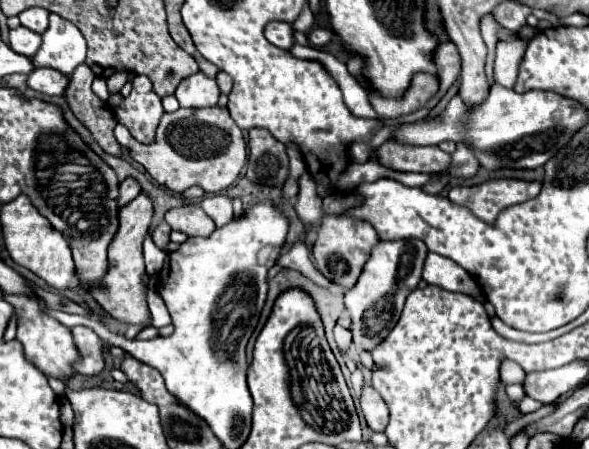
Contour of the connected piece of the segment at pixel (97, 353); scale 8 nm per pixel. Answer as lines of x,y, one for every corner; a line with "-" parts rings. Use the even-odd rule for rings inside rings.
74,326
72,334
74,334
74,342
82,354
82,360
74,368
86,376
100,374
106,364
104,364
104,344
98,338
98,334
86,326

